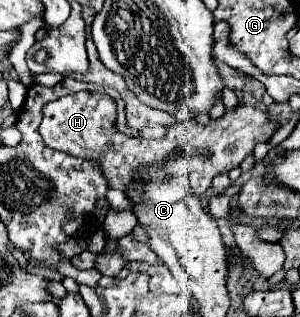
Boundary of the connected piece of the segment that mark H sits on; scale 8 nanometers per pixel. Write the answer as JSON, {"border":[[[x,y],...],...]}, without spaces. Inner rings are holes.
{"border":[[[79,91],[45,105],[39,133],[47,147],[97,163],[111,189],[125,191],[133,181],[165,181],[165,177],[181,175],[189,179],[193,193],[201,197],[209,189],[213,177],[239,167],[241,161],[253,153],[253,147],[267,141],[277,129],[277,123],[263,111],[239,105],[235,111],[225,111],[219,121],[209,121],[207,125],[183,121],[169,127],[163,141],[147,141],[115,131],[115,115],[115,103],[109,95]]]}

